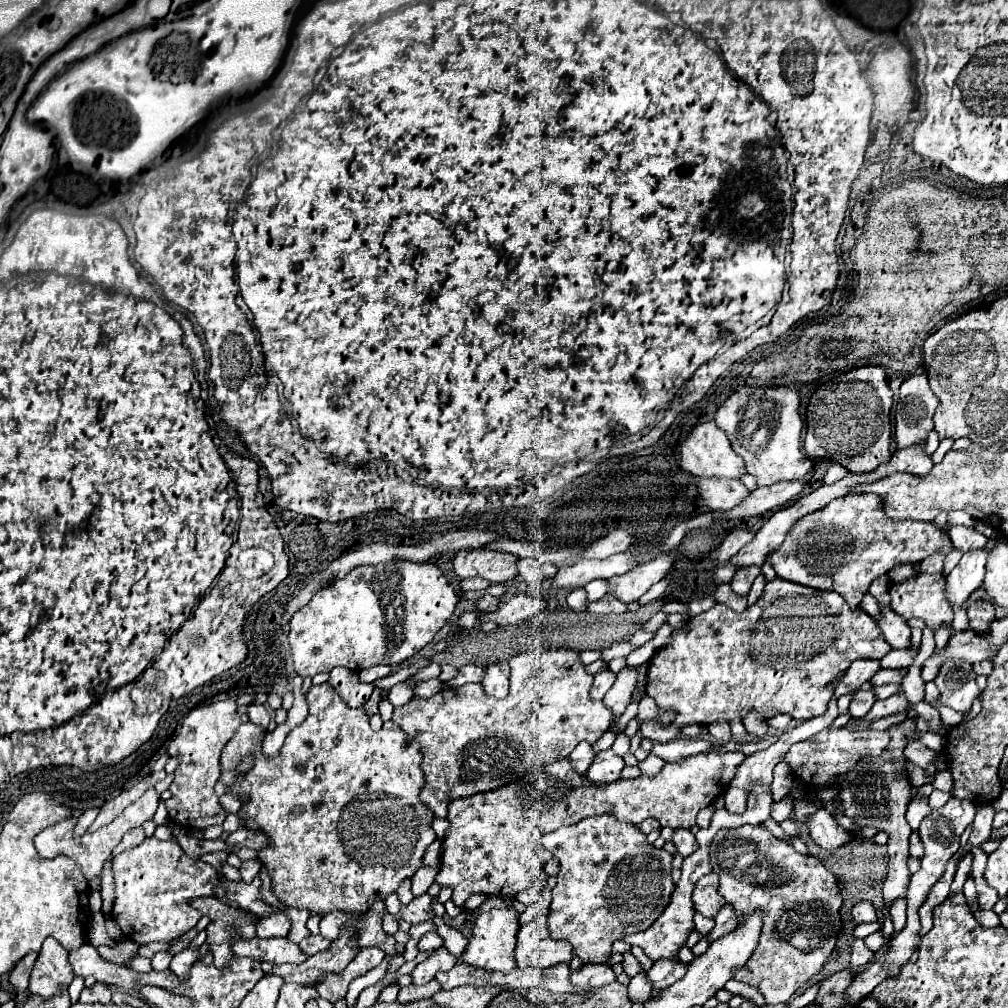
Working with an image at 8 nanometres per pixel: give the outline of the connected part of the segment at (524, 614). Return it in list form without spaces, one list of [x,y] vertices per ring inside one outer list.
[[[513,595],[511,599],[501,603],[495,613],[481,615],[479,621],[495,621],[497,625],[515,625],[519,621],[525,621],[527,617],[541,613],[545,607],[547,607],[547,603],[541,597]]]

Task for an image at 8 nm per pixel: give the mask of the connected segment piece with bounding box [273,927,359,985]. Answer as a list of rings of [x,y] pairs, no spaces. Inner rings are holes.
[[[341,927],[339,937],[331,943],[331,947],[327,951],[321,951],[321,953],[309,957],[301,965],[273,967],[273,973],[279,977],[285,977],[285,983],[311,985],[325,973],[343,971],[345,965],[349,965],[355,959],[355,955],[359,953],[357,937],[359,937],[359,933],[355,927]]]

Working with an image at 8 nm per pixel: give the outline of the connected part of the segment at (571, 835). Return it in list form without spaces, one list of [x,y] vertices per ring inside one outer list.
[[[613,815],[589,817],[581,823],[561,827],[543,837],[543,845],[557,857],[561,871],[557,875],[557,885],[553,889],[553,901],[549,911],[549,935],[553,939],[565,939],[573,947],[573,955],[587,963],[607,963],[611,959],[611,947],[617,939],[631,933],[645,931],[669,905],[669,897],[675,889],[671,879],[673,857],[663,849],[653,849],[646,835],[636,825],[621,823]]]

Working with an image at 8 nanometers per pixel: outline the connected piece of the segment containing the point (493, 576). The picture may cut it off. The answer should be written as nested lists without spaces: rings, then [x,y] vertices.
[[[491,549],[459,551],[453,569],[459,579],[483,577],[489,583],[507,583],[517,577],[517,557]]]

